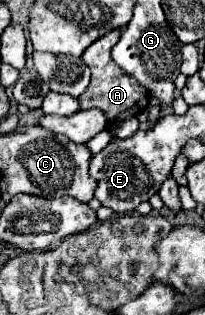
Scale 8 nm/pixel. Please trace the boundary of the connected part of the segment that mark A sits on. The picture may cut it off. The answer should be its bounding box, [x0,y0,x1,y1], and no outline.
[80,30,148,132]

